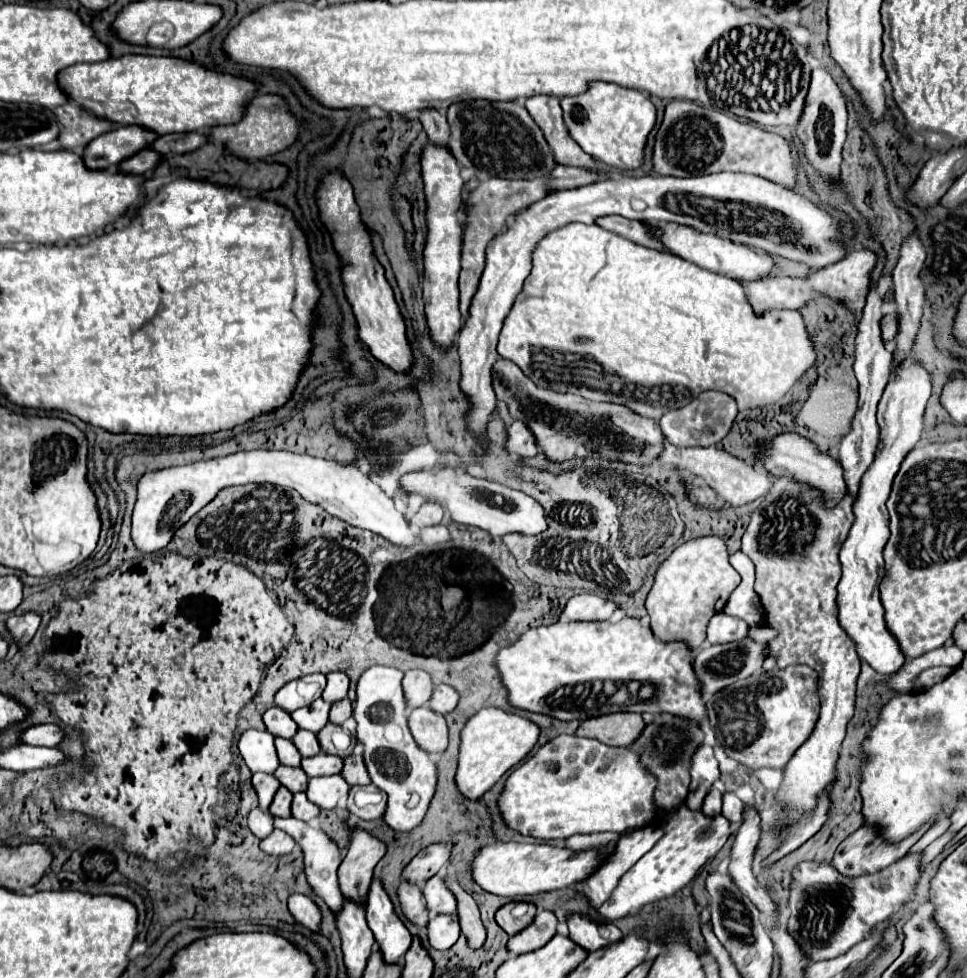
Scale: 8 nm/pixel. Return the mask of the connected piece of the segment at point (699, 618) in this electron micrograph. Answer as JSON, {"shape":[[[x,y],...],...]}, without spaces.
{"shape":[[[703,536],[699,540],[689,540],[675,548],[657,568],[655,584],[647,596],[647,612],[651,618],[651,628],[661,640],[685,640],[697,650],[705,640],[705,628],[711,616],[719,614],[733,592],[733,588],[741,582],[739,574],[729,564],[729,554],[721,536]]]}

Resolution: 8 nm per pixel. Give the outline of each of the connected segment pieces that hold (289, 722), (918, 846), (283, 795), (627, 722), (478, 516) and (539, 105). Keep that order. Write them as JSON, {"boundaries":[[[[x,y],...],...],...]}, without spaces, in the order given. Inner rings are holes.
{"boundaries":[[[[273,706],[263,714],[265,726],[273,736],[283,736],[283,738],[293,738],[297,732],[297,724],[291,718],[291,714],[287,714],[287,710]]],[[[949,818],[939,820],[923,835],[923,837],[915,845],[911,847],[911,850],[909,850],[907,854],[923,851],[930,843],[942,836],[947,831],[949,826]]],[[[279,788],[275,798],[273,798],[273,804],[269,806],[271,814],[273,816],[281,816],[281,818],[287,818],[291,816],[291,800],[293,800],[293,792],[289,788]]],[[[621,712],[621,714],[605,714],[597,718],[587,718],[577,728],[577,736],[595,738],[609,746],[631,746],[643,734],[645,722],[641,714]]],[[[443,468],[437,474],[409,472],[409,474],[401,476],[399,482],[409,494],[419,494],[419,496],[439,502],[455,522],[467,524],[467,526],[477,526],[493,536],[503,536],[509,532],[523,532],[523,534],[535,536],[547,528],[545,512],[539,504],[535,504],[535,500],[531,500],[531,496],[511,490],[507,486],[501,486],[497,482],[461,474],[455,468]]],[[[533,96],[525,102],[527,112],[535,120],[535,124],[543,130],[545,140],[549,142],[557,164],[587,168],[591,172],[599,172],[599,164],[571,140],[565,124],[559,100],[555,96]]]]}

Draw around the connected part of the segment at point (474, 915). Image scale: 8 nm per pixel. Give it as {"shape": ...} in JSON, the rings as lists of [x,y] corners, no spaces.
{"shape":[[[449,878],[447,886],[455,892],[457,896],[457,912],[459,912],[459,920],[461,920],[461,930],[463,934],[469,938],[469,944],[473,948],[479,948],[485,942],[485,928],[481,924],[479,918],[479,908],[475,904],[475,900],[459,886],[457,880]]]}

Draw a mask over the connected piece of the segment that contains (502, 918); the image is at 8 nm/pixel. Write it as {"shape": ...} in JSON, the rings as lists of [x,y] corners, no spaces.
{"shape":[[[509,902],[509,904],[501,906],[501,908],[497,910],[497,914],[495,914],[497,924],[499,924],[499,926],[509,934],[509,936],[515,936],[515,934],[521,932],[523,928],[527,928],[527,926],[533,922],[535,912],[537,912],[537,906],[535,906],[535,904],[529,904],[527,914],[521,916],[521,918],[515,918],[515,916],[511,914],[513,908],[515,908],[515,902]]]}

